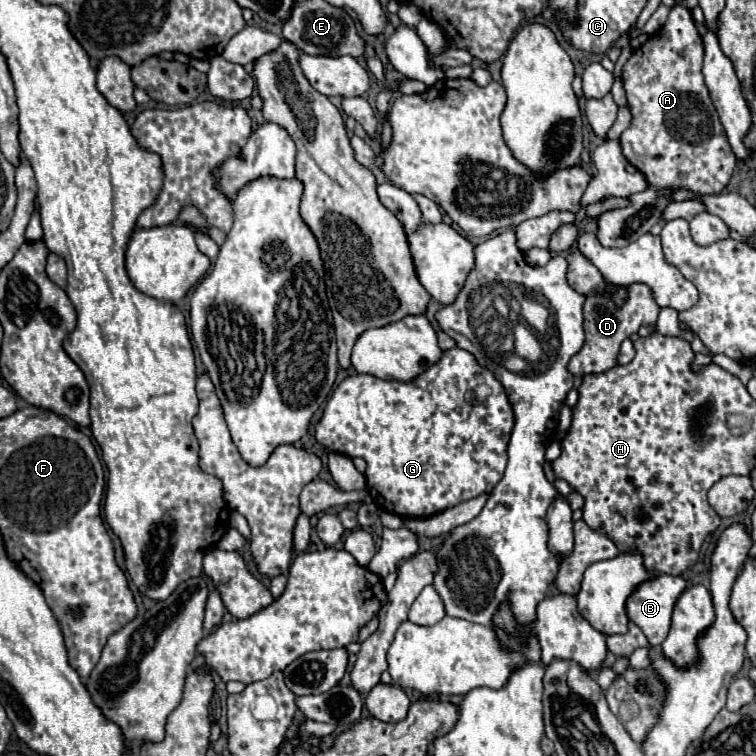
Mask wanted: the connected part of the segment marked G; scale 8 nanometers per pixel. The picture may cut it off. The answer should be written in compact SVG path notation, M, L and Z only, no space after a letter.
M459 347L447 349L443 351L441 359L437 363L433 363L433 367L429 367L425 373L417 375L417 379L411 379L409 383L401 383L401 381L387 381L387 379L377 379L373 375L349 375L345 377L333 391L331 399L327 401L325 409L323 409L323 417L317 421L315 425L315 439L317 443L321 443L327 451L335 451L335 453L345 453L347 457L363 457L367 461L367 489L369 495L373 497L373 501L377 505L383 505L383 511L395 513L399 517L429 517L435 513L441 513L445 509L451 509L467 499L473 499L477 495L483 493L491 493L493 487L501 481L501 475L505 471L507 465L507 443L509 443L509 435L513 429L513 409L507 401L507 395L503 391L503 385L493 377L493 373L481 365L477 365L475 357Z

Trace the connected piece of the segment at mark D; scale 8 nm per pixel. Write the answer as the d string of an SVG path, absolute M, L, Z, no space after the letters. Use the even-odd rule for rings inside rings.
M605 281L603 293L591 293L585 297L583 303L583 327L585 327L585 343L577 355L569 361L569 371L575 375L583 373L603 373L617 365L617 353L619 345L629 337L631 331L637 331L643 325L653 325L657 321L661 307L657 307L653 299L653 291L645 287L645 283L631 283L631 285L613 285ZM623 287L627 291L627 299L623 305L615 305L611 295Z

